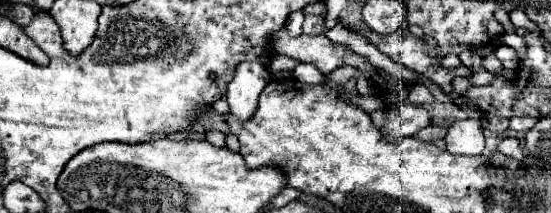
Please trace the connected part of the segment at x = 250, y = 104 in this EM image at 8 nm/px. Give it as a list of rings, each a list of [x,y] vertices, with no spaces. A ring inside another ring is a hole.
[[[242,62],[236,68],[234,80],[228,84],[226,100],[230,104],[230,112],[240,122],[246,122],[250,120],[250,116],[254,116],[258,108],[258,96],[268,82],[270,74],[258,62]]]

